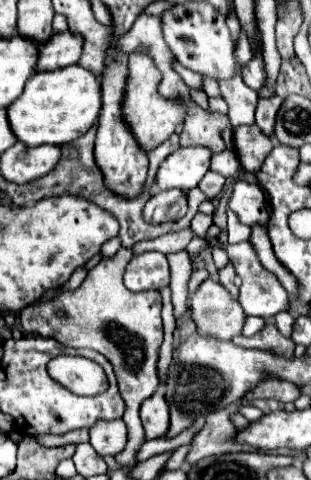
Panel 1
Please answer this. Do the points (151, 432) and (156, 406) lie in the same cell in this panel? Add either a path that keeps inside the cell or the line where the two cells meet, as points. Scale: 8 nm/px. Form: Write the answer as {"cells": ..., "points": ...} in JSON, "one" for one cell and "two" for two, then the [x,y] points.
{"cells":"one","points":[[161,412]]}

